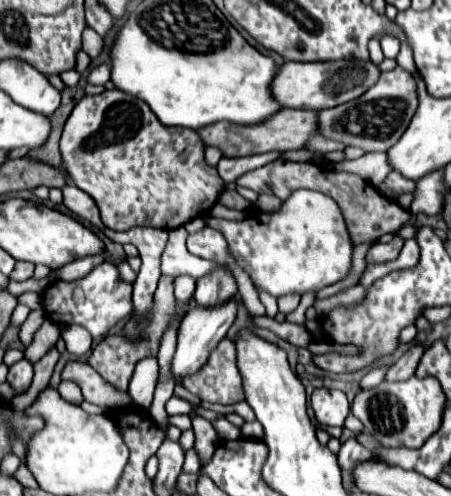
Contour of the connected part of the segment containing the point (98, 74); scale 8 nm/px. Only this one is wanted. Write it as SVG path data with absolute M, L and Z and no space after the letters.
M99 64L97 68L93 68L87 80L89 80L89 84L105 84L105 82L109 82L111 80L109 64Z

